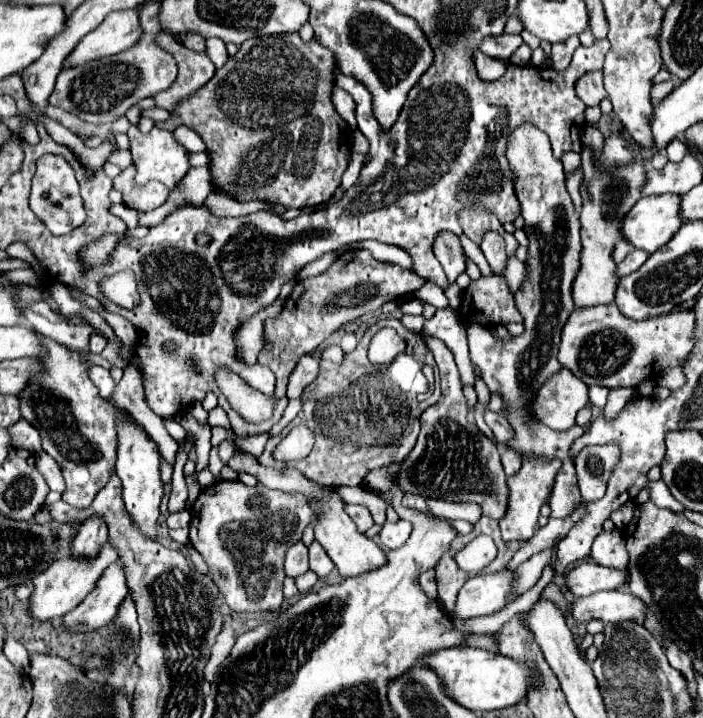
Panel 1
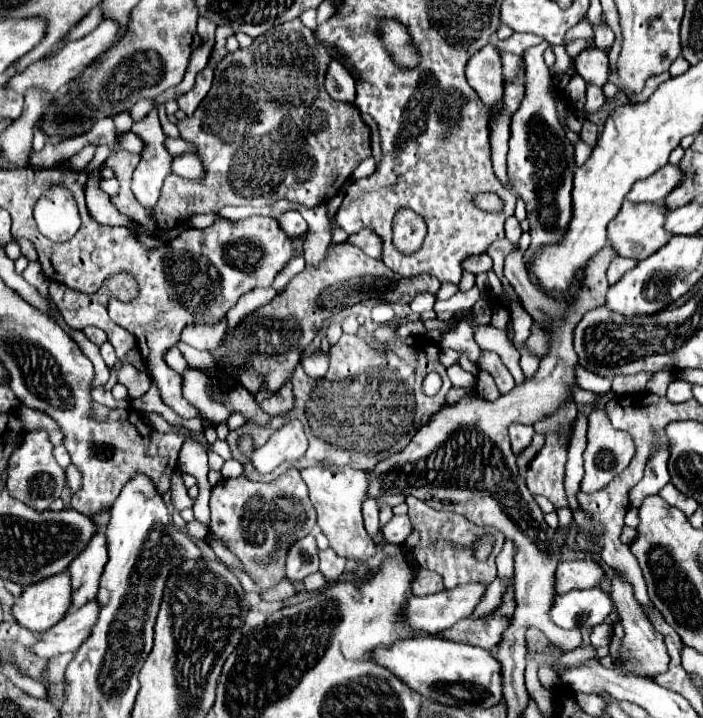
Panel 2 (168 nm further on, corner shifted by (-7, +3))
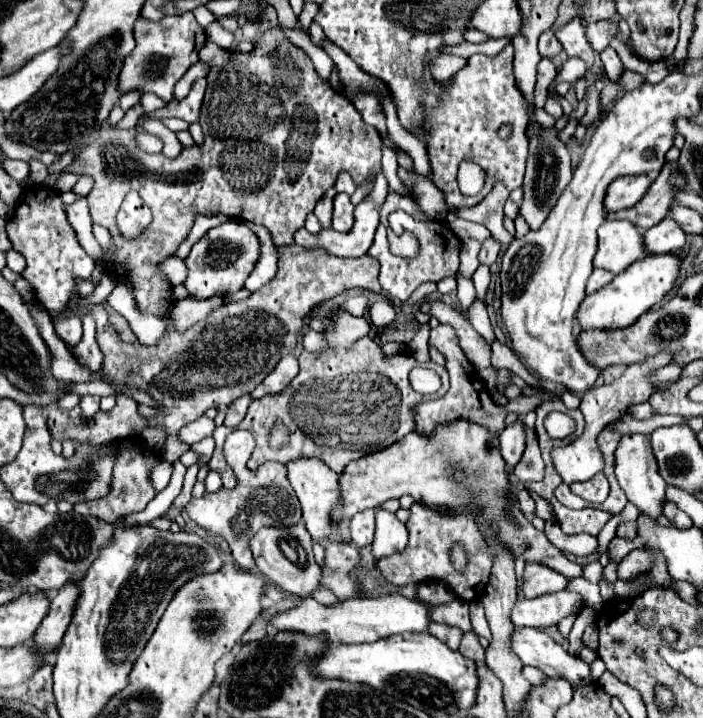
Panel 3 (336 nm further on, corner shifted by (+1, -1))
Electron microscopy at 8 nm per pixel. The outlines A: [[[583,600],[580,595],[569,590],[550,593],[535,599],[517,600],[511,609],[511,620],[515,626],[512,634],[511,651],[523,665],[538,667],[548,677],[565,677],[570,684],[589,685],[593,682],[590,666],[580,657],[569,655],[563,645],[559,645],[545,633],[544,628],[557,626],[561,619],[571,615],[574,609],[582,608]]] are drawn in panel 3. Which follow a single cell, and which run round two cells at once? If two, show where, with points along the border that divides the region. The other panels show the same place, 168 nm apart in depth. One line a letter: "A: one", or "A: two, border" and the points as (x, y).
A: two, border (515, 628), (528, 626), (543, 630)

